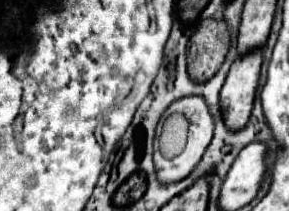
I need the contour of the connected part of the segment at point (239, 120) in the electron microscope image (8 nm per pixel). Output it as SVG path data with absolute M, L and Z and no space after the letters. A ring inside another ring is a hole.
M254 50L246 56L236 58L226 76L220 92L220 106L224 112L224 124L228 124L228 128L232 130L240 130L248 124L258 86L260 64L262 52Z

